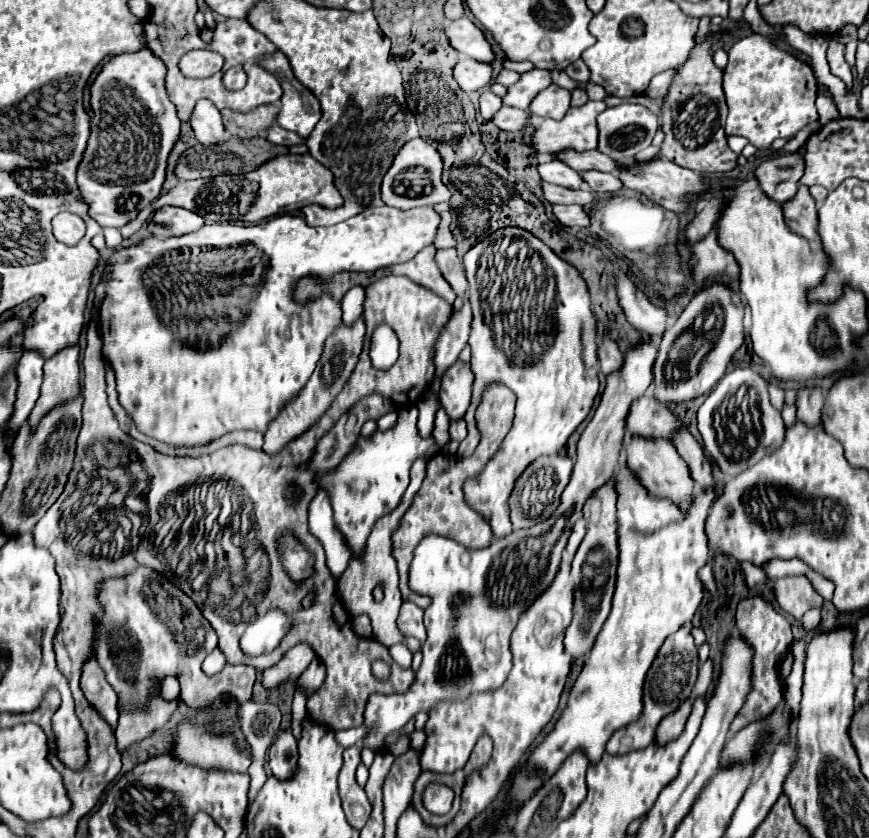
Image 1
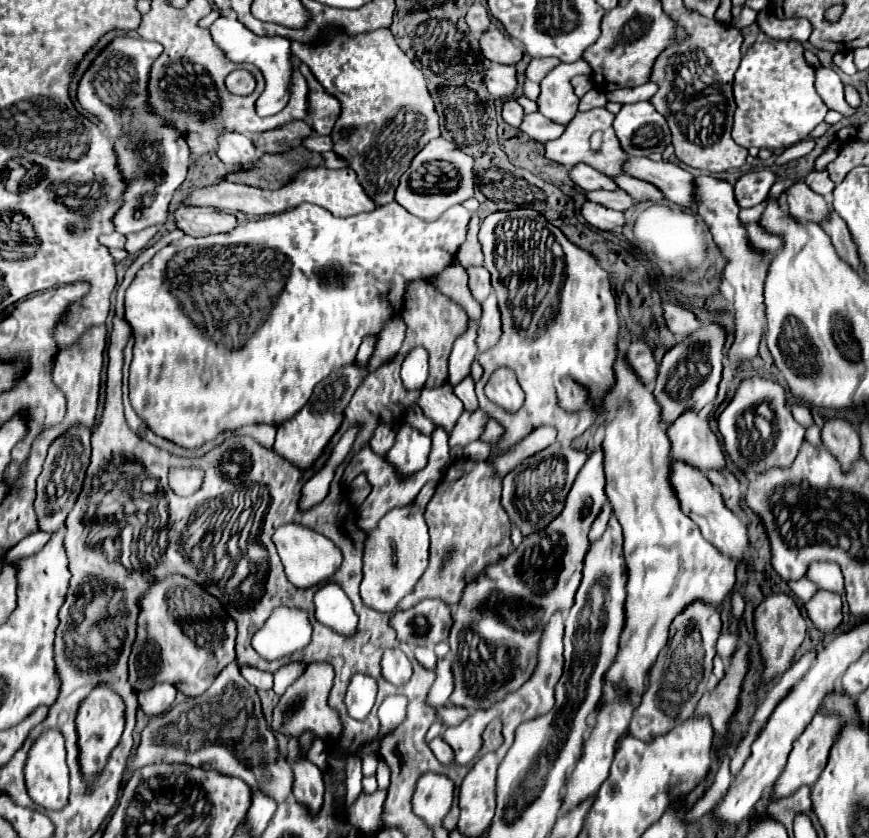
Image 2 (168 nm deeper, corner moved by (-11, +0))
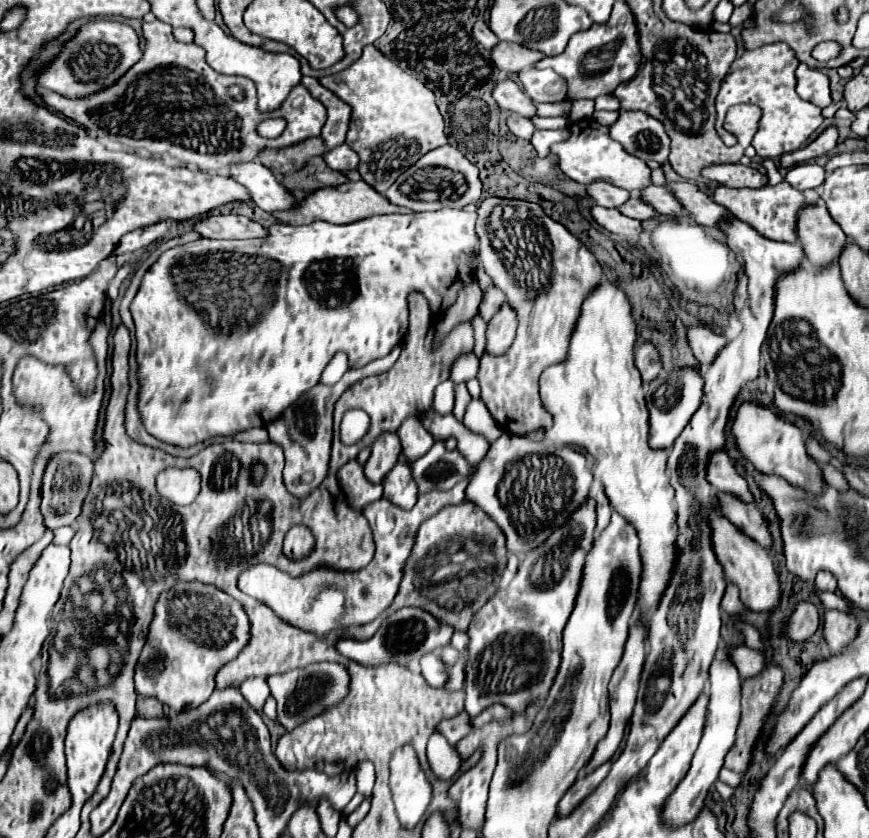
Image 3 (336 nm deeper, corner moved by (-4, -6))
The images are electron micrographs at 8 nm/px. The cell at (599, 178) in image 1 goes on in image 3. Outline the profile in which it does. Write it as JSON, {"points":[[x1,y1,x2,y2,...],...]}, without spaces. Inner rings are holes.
{"points":[[647,186,647,190,641,192,641,198,651,204,659,214,665,216,681,216,683,214,683,206,681,202,675,198,675,194,671,194,671,190,667,186]]}

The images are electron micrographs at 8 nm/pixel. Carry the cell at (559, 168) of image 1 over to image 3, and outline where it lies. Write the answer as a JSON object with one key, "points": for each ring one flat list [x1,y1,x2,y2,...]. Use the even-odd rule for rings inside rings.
{"points":[[593,182,593,184,589,184,587,192,599,206,605,206,605,208,619,208,631,196,627,190,617,188,609,182]]}

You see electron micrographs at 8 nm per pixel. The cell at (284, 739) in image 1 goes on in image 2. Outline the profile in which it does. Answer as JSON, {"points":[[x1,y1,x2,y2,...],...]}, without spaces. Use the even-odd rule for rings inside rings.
{"points":[[298,756,290,762,294,772,294,800,308,806,312,814,316,814,322,806,324,796,324,784,322,784,322,772,318,766,308,762,304,756]]}

